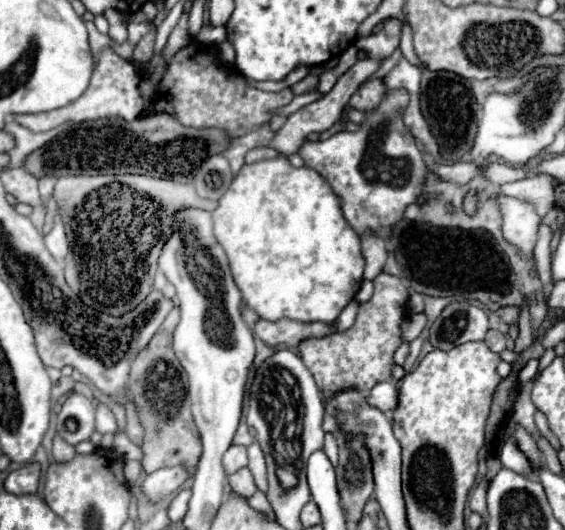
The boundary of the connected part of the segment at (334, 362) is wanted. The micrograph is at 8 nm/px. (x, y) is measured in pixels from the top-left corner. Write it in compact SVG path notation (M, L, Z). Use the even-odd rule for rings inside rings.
M380 273L374 279L372 299L360 305L356 323L348 331L334 333L322 339L304 339L300 343L302 361L314 375L326 399L332 399L338 389L356 387L362 391L370 391L378 381L390 379L390 369L394 365L392 355L402 343L400 321L408 315L408 299L410 293L402 279Z

